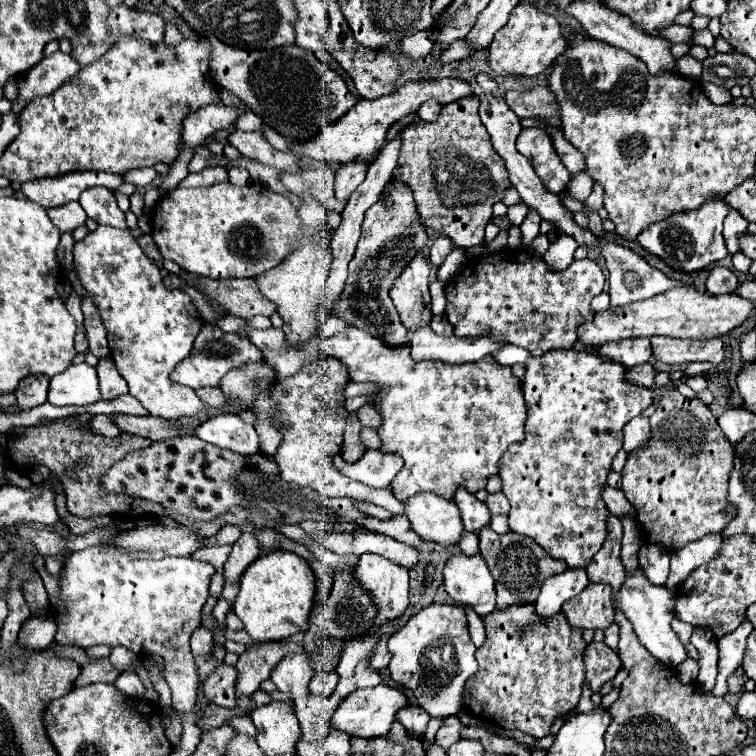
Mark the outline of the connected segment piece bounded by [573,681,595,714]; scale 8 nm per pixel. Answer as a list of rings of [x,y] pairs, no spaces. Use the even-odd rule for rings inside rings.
[[[584,681],[582,685],[582,694],[580,700],[573,710],[576,714],[578,713],[588,713],[595,708],[595,705],[591,701],[591,696],[593,695],[592,690],[589,688],[588,684]]]

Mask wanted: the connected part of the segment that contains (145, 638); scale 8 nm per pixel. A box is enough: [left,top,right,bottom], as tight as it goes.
[57,544,215,712]

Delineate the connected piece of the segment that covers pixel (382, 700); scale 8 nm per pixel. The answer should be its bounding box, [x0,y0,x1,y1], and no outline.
[331,682,409,738]

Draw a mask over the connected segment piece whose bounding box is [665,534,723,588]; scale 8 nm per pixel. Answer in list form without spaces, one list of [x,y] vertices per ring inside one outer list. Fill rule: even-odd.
[[[709,534],[701,540],[689,542],[685,548],[671,554],[671,572],[665,582],[667,588],[677,588],[685,582],[685,576],[693,572],[693,568],[699,568],[701,564],[709,564],[717,558],[719,548],[723,544],[721,534]]]

